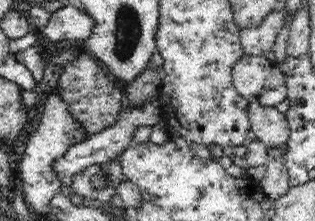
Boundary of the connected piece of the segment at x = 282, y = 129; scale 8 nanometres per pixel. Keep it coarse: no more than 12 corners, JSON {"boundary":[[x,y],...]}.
{"boundary":[[251,102],[248,117],[258,140],[284,147],[290,135],[276,106]]}

